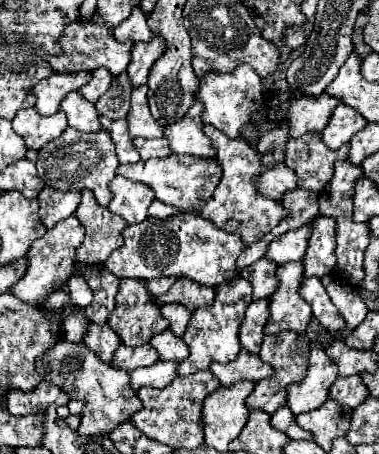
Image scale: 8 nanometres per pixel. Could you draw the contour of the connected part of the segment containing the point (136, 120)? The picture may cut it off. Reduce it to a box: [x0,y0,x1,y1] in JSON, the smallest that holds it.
[128,87,162,137]

